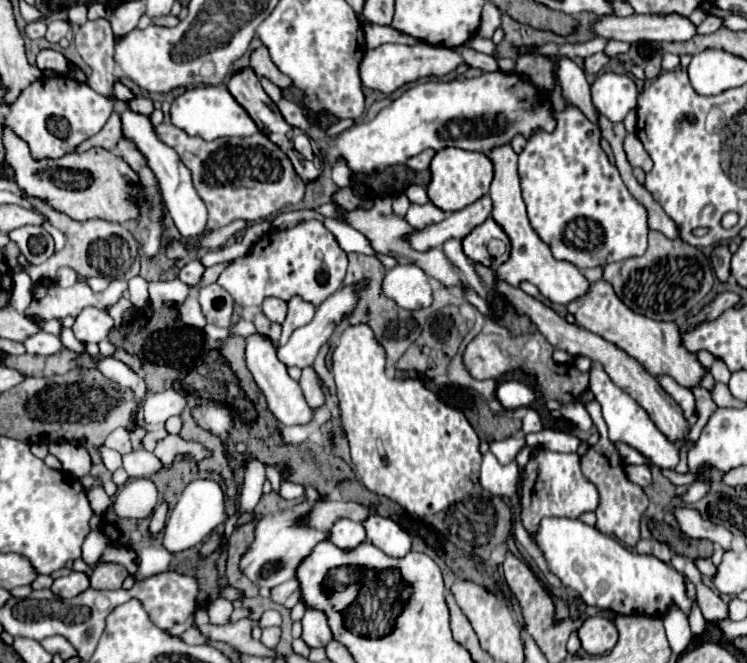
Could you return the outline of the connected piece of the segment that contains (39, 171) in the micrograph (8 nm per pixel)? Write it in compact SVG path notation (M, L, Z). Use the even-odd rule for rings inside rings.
M4 128L2 144L6 166L12 170L12 180L20 188L22 196L40 198L72 220L102 218L124 224L126 220L138 216L136 206L128 200L128 196L138 194L138 188L134 186L138 182L138 176L112 152L104 148L90 148L88 152L72 152L56 160L34 160L28 144L24 144L24 140L20 140L10 128Z

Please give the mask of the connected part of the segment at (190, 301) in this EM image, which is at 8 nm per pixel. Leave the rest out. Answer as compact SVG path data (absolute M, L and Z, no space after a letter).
M190 294L190 296L184 300L184 304L179 304L177 306L177 311L178 310L179 318L182 322L186 322L186 325L199 329L203 329L206 326L207 321L204 316L202 316L198 298L196 298L194 294Z

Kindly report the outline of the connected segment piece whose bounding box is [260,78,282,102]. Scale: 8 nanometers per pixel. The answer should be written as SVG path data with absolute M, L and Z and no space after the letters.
M260 78L260 84L262 84L264 92L270 96L272 102L278 102L278 100L282 98L282 90L280 90L276 84L272 84L268 78Z

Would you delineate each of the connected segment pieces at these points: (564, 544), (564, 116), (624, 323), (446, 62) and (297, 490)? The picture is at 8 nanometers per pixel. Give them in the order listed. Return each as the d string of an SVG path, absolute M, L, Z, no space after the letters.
M544 518L532 542L542 550L550 572L560 582L576 592L588 606L612 610L616 614L646 614L662 616L674 602L686 614L690 612L692 600L686 594L684 578L672 566L660 562L654 556L640 556L618 544L614 538L598 532L596 528L580 520Z
M568 106L562 112L554 112L554 120L554 132L536 132L536 136L530 136L524 150L518 154L520 188L532 228L550 246L554 258L568 260L580 270L604 266L608 262L620 262L632 256L642 256L648 246L646 208L630 196L616 166L610 164L608 156L604 154L600 146L598 124L590 122L576 106Z
M604 280L594 282L590 286L590 290L570 302L566 306L566 310L576 318L576 324L600 334L602 338L614 342L618 348L626 350L632 358L636 358L646 372L650 372L652 376L672 376L682 388L696 388L700 386L706 368L698 362L696 354L688 352L682 344L682 332L678 322L656 322L656 320L648 320L646 316L640 316L636 312L632 312L612 290L612 286Z
M382 44L374 50L366 50L362 64L360 64L360 78L362 78L362 84L366 88L374 88L374 90L380 90L384 94L392 94L402 84L416 82L418 78L446 76L448 72L456 70L456 66L460 62L468 62L472 68L480 68L482 72L502 72L498 62L492 56L480 54L480 52L474 52L470 48L462 48L462 46L456 50L448 50L448 48L436 48L432 44L418 44L418 46Z
M284 472L280 476L280 496L286 498L286 500L294 500L294 498L300 498L304 494L304 486L300 484L294 484L288 480L288 474Z

